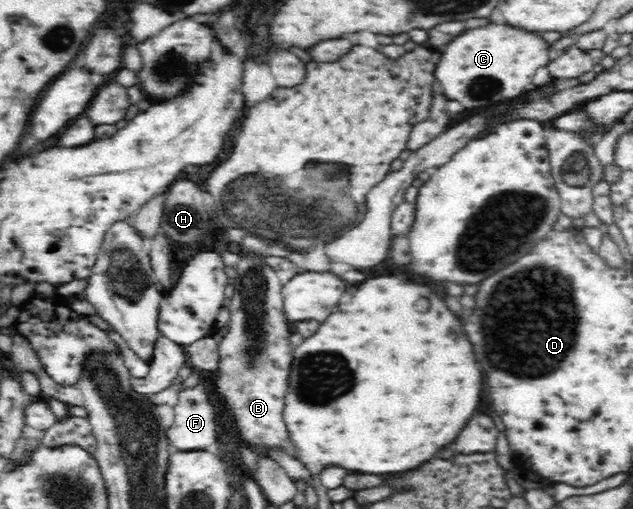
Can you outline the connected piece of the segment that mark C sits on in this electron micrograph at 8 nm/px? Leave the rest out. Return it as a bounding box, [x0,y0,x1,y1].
[434,24,550,112]

